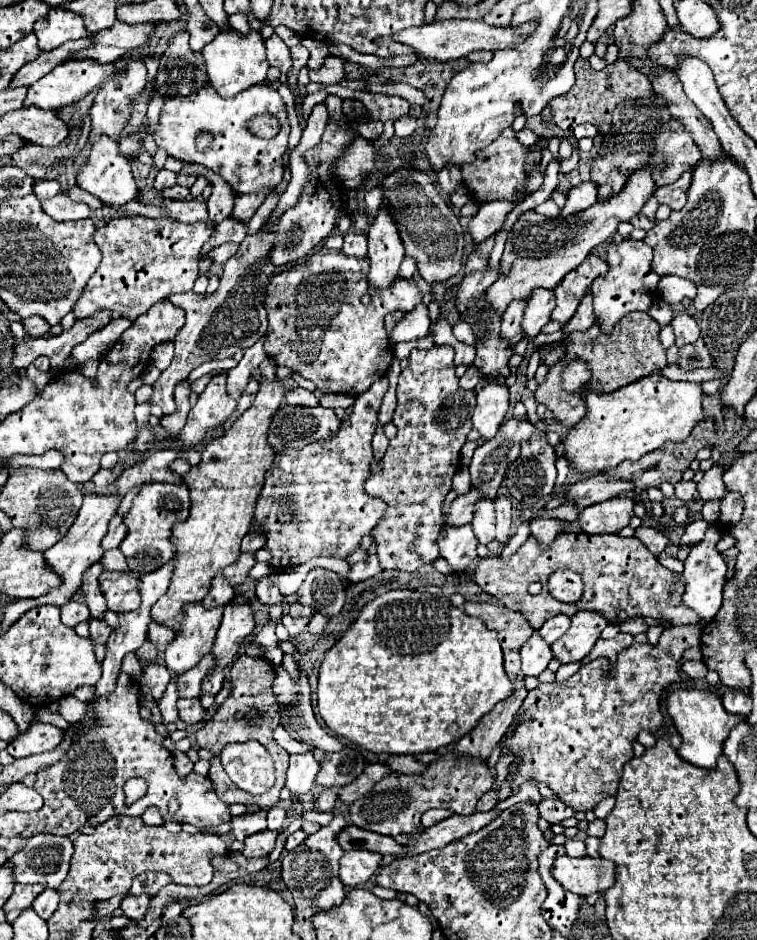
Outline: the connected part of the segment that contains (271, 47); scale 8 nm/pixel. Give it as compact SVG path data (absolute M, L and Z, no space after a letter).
M272 34L266 40L266 58L268 58L268 64L270 66L276 66L284 74L288 74L290 68L292 68L290 50L288 50L288 46L276 34Z

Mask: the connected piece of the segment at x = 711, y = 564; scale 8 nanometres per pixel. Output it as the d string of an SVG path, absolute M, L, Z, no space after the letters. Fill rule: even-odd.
M710 524L704 540L696 544L690 552L690 556L684 562L684 578L686 578L686 592L684 592L684 604L700 614L700 624L706 620L712 620L716 612L722 606L722 588L726 584L726 562L716 550L716 542L722 538L722 528L718 524Z

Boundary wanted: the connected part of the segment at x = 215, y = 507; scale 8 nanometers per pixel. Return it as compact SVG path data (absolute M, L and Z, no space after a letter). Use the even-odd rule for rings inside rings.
M266 358L260 364L262 384L252 406L234 422L234 426L218 438L212 438L202 450L202 462L192 466L184 476L190 490L190 516L186 522L176 524L172 540L176 542L174 574L170 580L170 590L152 608L154 622L168 622L182 614L182 606L188 602L202 600L216 572L222 572L240 556L240 542L248 534L252 516L256 510L256 500L260 488L264 486L264 474L272 466L274 448L268 444L268 426L274 412L280 408L284 398L284 386L274 376L276 364Z

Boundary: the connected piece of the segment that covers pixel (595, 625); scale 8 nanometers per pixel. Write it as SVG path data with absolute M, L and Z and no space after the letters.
M578 610L572 618L568 632L564 636L560 636L560 640L556 640L550 646L552 656L560 664L584 660L590 654L592 646L596 644L598 636L600 636L600 632L604 630L606 624L608 624L608 620L604 616L600 616L598 612Z

